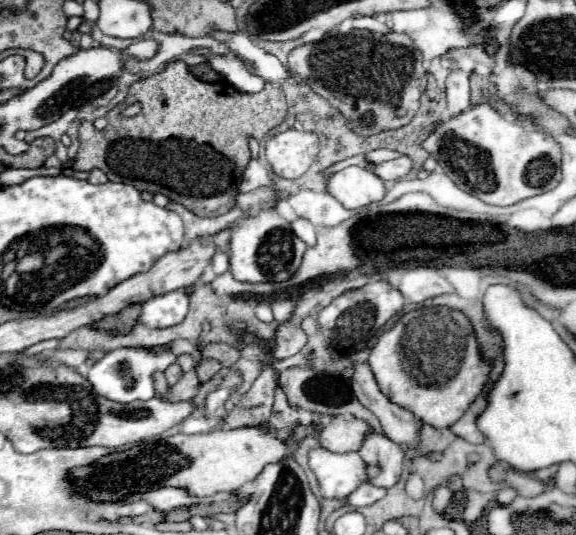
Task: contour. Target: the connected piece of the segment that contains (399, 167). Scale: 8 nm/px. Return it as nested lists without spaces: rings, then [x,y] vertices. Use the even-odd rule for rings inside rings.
[[[400,156],[400,158],[396,158],[396,160],[378,164],[374,172],[376,172],[382,180],[386,180],[386,182],[394,182],[394,180],[400,180],[400,178],[412,174],[412,170],[414,170],[414,162],[412,162],[412,158],[408,158],[408,156]]]

